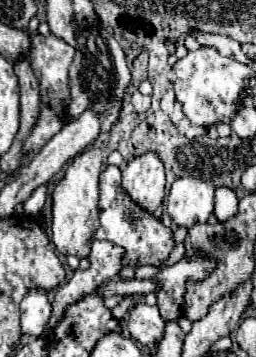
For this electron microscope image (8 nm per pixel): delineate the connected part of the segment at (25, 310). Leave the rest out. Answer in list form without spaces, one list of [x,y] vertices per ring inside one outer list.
[[[32,289],[20,303],[20,329],[24,335],[34,335],[34,337],[46,337],[46,327],[48,319],[52,313],[52,305],[48,303],[48,293]]]

